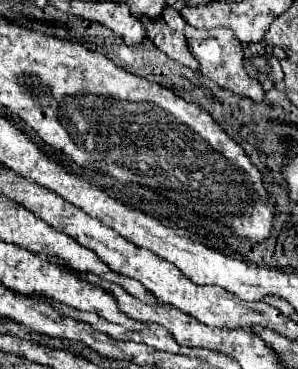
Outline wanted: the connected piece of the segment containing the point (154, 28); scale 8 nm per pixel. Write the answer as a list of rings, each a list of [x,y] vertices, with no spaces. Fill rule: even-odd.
[[[147,20],[145,24],[147,30],[147,38],[161,50],[165,52],[169,58],[181,62],[187,68],[199,70],[199,62],[193,58],[193,54],[187,48],[185,36],[183,32],[173,32],[167,28],[165,20]]]

